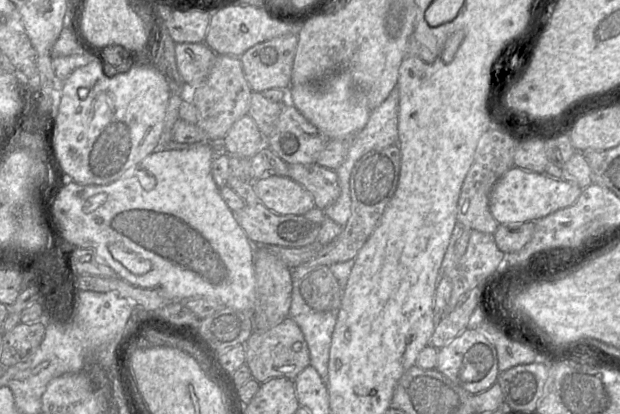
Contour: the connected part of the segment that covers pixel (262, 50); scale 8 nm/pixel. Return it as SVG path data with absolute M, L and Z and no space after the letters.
M294 29L289 34L258 43L240 56L244 76L253 92L263 92L272 88L289 89L297 42L297 29Z

